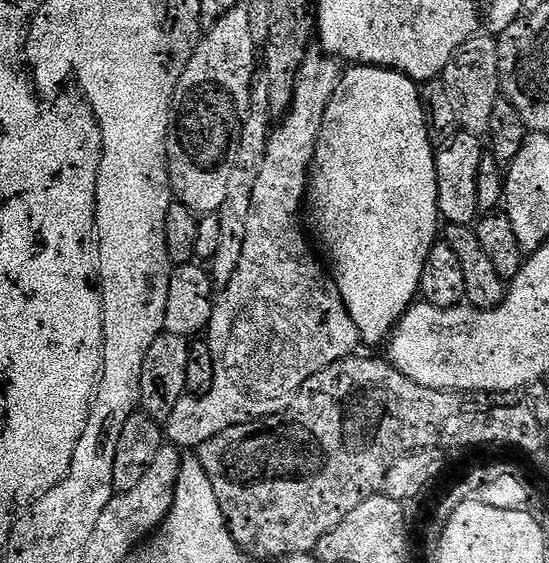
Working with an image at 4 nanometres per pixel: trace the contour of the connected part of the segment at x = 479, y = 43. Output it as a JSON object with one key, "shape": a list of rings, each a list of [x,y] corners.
{"shape":[[[479,34],[470,37],[468,42],[464,42],[455,50],[452,54],[452,58],[448,62],[448,66],[442,71],[440,79],[445,82],[448,94],[452,98],[452,106],[456,106],[456,118],[458,119],[459,129],[463,132],[470,132],[472,135],[479,138],[485,137],[490,130],[490,123],[492,122],[492,106],[496,106],[496,102],[500,99],[500,73],[498,70],[498,41],[493,35],[490,34]]]}

